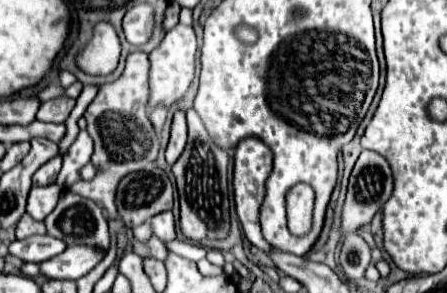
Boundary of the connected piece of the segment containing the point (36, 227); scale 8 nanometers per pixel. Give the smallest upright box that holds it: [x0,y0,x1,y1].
[17,213,45,239]

